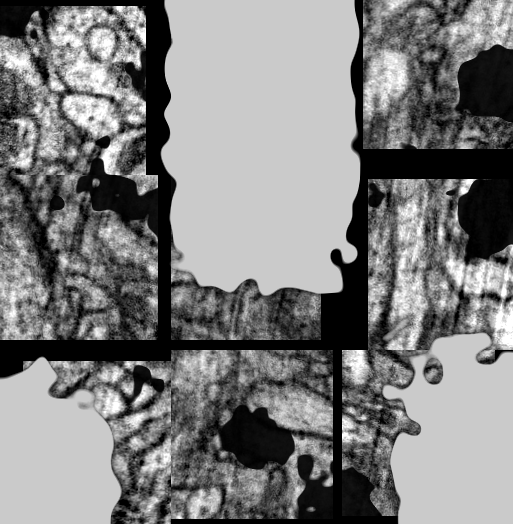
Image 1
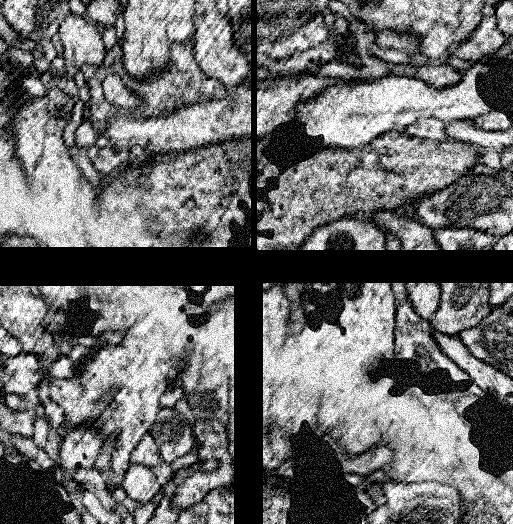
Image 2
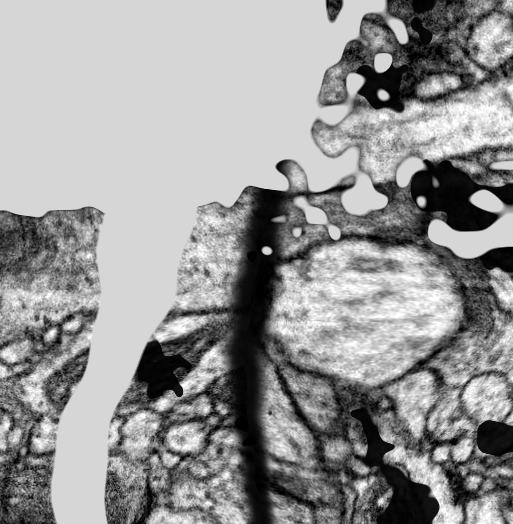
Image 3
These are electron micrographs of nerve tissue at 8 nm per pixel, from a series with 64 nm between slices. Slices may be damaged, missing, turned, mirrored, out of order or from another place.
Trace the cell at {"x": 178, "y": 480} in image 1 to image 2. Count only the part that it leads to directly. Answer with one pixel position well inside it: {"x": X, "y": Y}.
{"x": 16, "y": 308}

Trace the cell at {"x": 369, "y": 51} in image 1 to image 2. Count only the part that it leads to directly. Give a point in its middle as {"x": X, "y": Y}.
{"x": 433, "y": 130}

